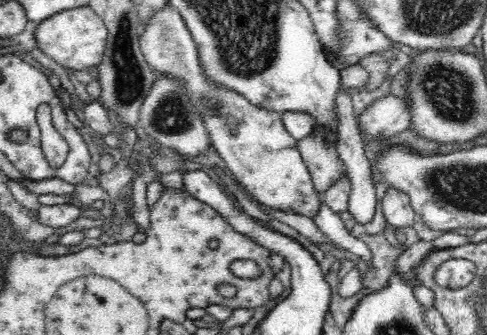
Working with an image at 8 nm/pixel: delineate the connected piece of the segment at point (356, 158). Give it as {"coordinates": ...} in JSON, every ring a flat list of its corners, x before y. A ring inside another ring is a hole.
{"coordinates":[[339,91,335,99,337,102,337,110,339,111,340,127,336,131,336,148,340,154,347,168,348,180,350,180,350,197,348,199,347,212,350,213,352,219,362,227,368,223,371,223,374,219,374,209,376,209,376,187,374,185,374,179,372,177,372,169,370,169,370,161,366,157,366,151,364,150,363,140,360,132,358,131,354,108,352,108,352,100,347,94]]}

